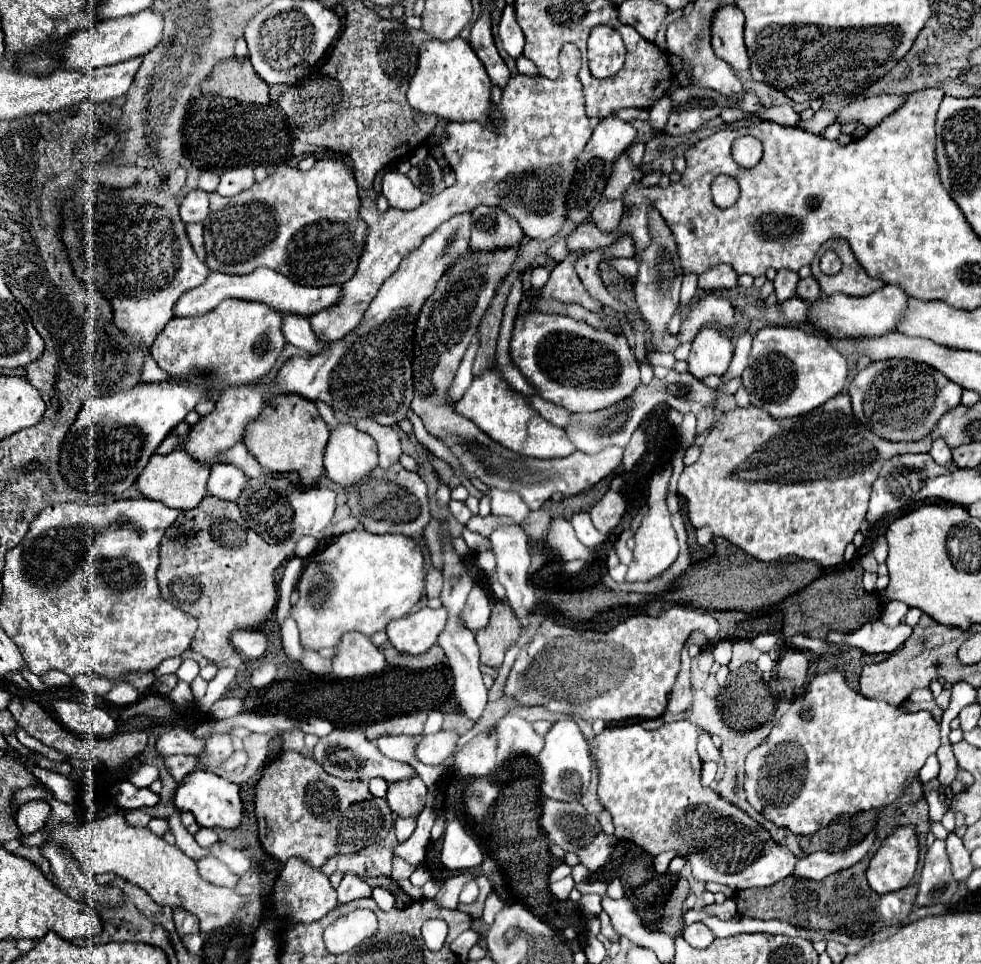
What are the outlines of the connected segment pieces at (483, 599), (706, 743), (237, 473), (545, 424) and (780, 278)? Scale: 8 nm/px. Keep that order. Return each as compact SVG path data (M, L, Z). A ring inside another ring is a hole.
M478 584L472 588L468 602L464 606L462 612L462 620L470 630L480 630L488 624L488 616L490 616L490 608L492 608L492 600L488 598L488 594L484 592L484 588L480 588Z
M700 732L700 736L698 736L698 754L703 762L714 761L717 763L718 748L712 744L712 740L706 732Z
M216 464L210 468L208 478L208 494L216 496L220 500L234 502L238 494L242 492L242 486L246 484L246 476L240 468L230 464Z
M490 368L476 376L464 396L454 404L456 412L470 418L482 432L486 432L494 442L502 444L504 448L518 452L530 458L564 458L574 452L572 442L568 440L566 432L556 424L544 420L538 412L534 412L522 394L510 390L496 368Z
M778 270L776 278L774 278L774 288L776 288L776 296L778 302L784 302L786 298L796 296L796 284L798 284L800 276L796 272L790 270Z

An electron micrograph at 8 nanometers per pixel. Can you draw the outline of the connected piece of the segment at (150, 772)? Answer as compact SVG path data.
M140 766L138 772L132 774L130 782L132 782L136 788L146 788L146 786L150 786L156 778L158 778L158 768L156 768L156 766Z

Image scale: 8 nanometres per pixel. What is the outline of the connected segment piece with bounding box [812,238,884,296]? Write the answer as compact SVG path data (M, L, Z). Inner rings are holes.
M832 238L832 240L826 240L814 262L812 262L812 276L818 280L822 292L826 296L834 296L834 294L846 294L846 296L868 296L872 294L874 290L880 290L884 286L882 280L878 278L870 278L866 274L866 270L858 264L856 256L852 254L850 250L850 244L842 238ZM826 250L834 250L840 260L842 260L842 270L836 274L836 276L826 276L818 270L818 262L820 262L820 256L826 252Z

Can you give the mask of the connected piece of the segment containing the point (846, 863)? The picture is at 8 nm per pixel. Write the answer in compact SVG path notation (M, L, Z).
M872 830L862 840L852 842L852 844L848 844L846 848L842 848L838 852L818 850L814 854L808 854L808 856L802 858L802 862L798 862L794 874L800 876L800 878L822 880L822 878L826 878L830 874L852 868L854 864L858 864L868 854L868 850L874 846L876 838L878 838L878 830Z

